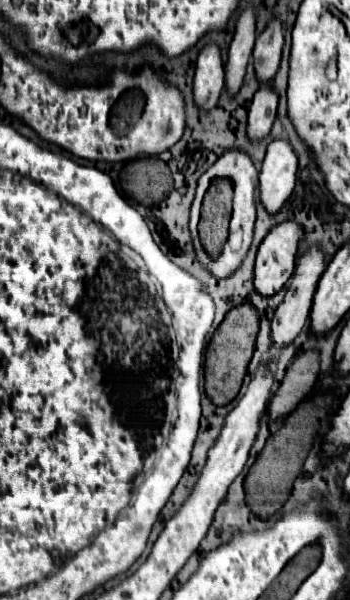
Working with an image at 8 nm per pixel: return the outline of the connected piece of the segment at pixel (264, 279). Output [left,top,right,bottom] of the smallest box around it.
[255,222,305,296]

